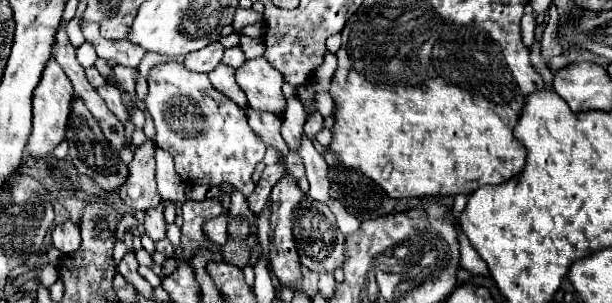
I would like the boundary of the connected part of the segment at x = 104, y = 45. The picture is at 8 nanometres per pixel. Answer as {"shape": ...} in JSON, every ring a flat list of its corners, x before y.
{"shape":[[81,21,81,31,83,31,85,39,95,47,97,55,105,61,117,61,119,65,139,67,141,59,145,57,145,49,127,41,127,39,125,41,111,41,111,39,101,37,97,23]]}

